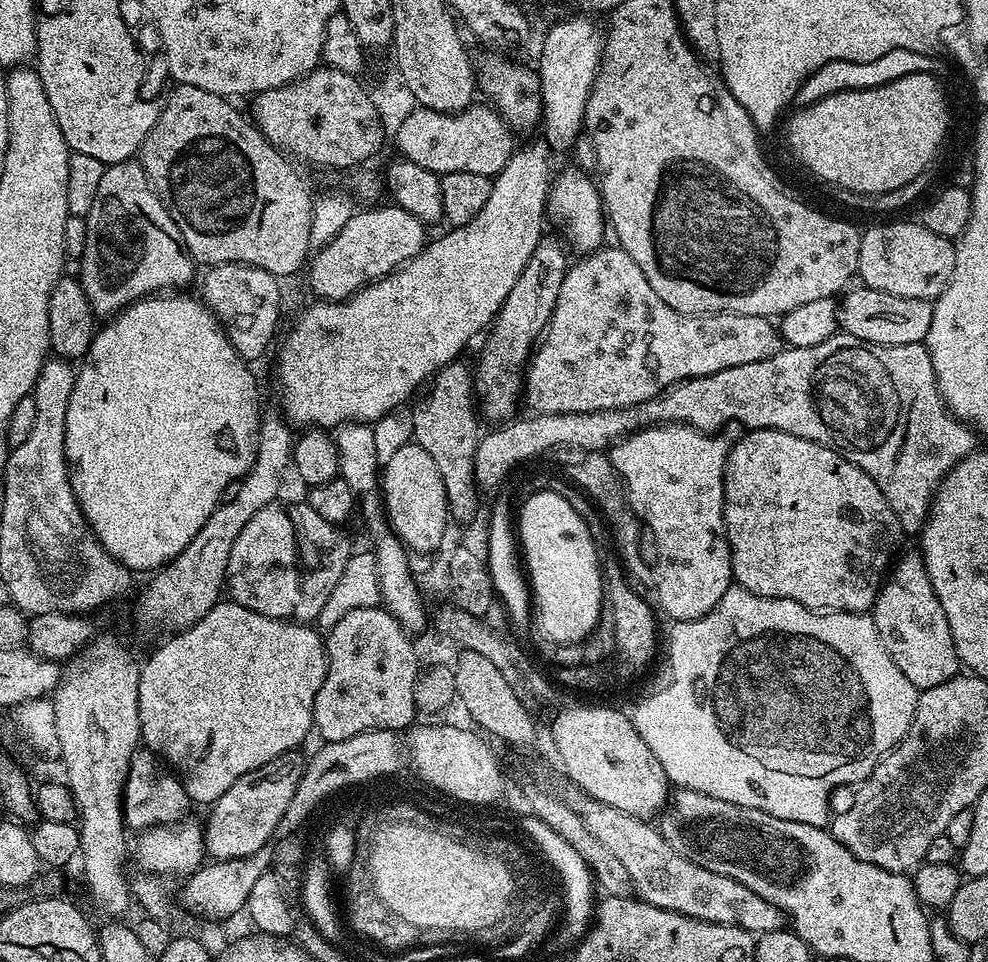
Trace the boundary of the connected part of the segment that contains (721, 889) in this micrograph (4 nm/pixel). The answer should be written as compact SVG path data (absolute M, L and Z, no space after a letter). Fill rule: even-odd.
M581 795L579 799L580 801L575 801L574 807L582 822L586 822L591 832L598 834L600 841L616 855L622 866L626 866L626 874L630 874L635 895L647 904L658 906L665 912L677 912L680 916L705 920L711 924L734 926L753 934L773 932L785 927L786 917L778 910L778 906L766 902L766 898L758 898L758 894L742 886L742 882L734 878L726 878L726 874L714 874L714 870L706 870L706 866L698 866L698 862L690 862L690 858L682 858L682 854L678 854L678 850L674 850L674 846L666 842L666 838L662 838L655 823L639 820L622 810L614 810L614 806L606 806L586 795Z

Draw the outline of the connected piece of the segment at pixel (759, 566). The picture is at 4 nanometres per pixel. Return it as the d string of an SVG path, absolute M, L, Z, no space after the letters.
M754 428L743 434L745 436L740 441L737 439L728 451L728 461L724 471L724 525L732 555L733 581L739 587L750 590L750 594L758 594L762 598L786 598L818 612L867 613L876 602L880 585L884 583L886 573L889 571L890 561L901 551L900 539L905 539L906 536L904 527L900 525L894 510L890 510L890 502L886 502L882 490L874 486L870 474L854 466L854 462L842 458L842 454L818 442L810 442L806 438L794 438L794 434L769 428Z

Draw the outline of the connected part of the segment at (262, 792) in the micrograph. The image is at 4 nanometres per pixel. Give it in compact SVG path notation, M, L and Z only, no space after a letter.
M299 751L283 752L278 758L242 774L222 798L211 805L208 824L203 825L204 851L213 861L237 860L253 856L258 850L268 848L268 839L277 835L286 810L298 790L298 782L304 773L305 757Z

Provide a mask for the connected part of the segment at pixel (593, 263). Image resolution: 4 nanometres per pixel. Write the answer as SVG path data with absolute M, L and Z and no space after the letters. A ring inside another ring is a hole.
M601 246L594 252L587 253L583 258L571 265L562 282L562 290L558 294L558 302L552 311L552 317L548 323L538 347L533 351L526 369L524 383L522 385L523 403L528 403L533 413L544 414L574 414L575 412L601 412L602 410L618 410L619 408L632 408L636 404L641 404L644 400L654 398L660 392L665 392L667 388L674 384L679 384L681 380L692 380L696 376L706 374L718 374L718 370L730 370L730 366L746 366L746 362L762 362L774 354L778 354L782 347L782 337L780 329L769 317L747 316L737 312L714 312L707 316L687 316L662 302L658 294L654 294L654 286L646 282L646 274L638 270L634 258L626 254L619 246Z

